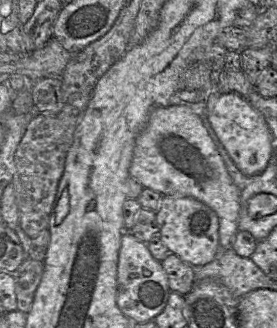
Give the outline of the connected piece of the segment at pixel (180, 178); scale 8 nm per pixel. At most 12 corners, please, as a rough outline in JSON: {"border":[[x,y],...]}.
{"border":[[155,107],[129,174],[163,196],[195,198],[231,249],[240,191],[202,117]]}

